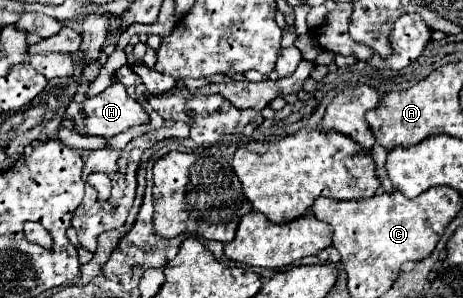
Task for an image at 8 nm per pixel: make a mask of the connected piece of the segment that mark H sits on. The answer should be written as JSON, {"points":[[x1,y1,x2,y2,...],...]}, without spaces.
{"points":[[114,82,109,85,107,89,99,93,97,97,87,97,83,103,71,103,67,107,67,113,65,113,65,119,63,119,63,127,67,129,73,129,81,135,99,135,103,139,109,139,109,137,115,137,127,129,133,129,133,127,139,127,139,125,147,125,149,123,149,115,147,111,127,95,125,91,125,85]]}

